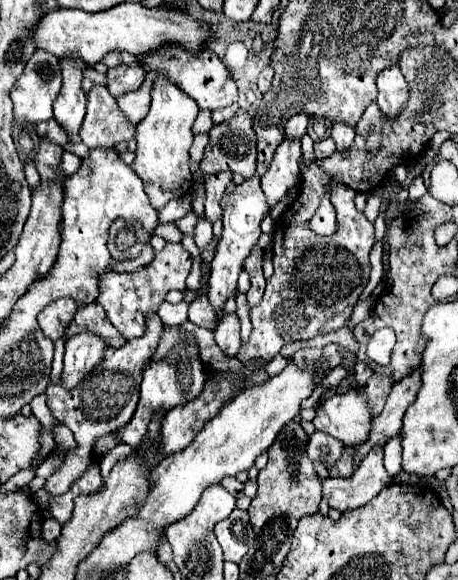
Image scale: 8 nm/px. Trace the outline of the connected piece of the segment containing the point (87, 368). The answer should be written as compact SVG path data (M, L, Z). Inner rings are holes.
M78 333L76 337L70 337L66 341L66 353L64 353L64 371L62 371L62 385L64 389L74 389L100 361L104 359L104 353L108 349L108 343L102 337L96 337L96 333Z

